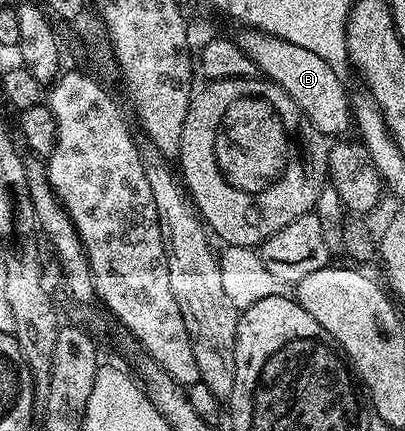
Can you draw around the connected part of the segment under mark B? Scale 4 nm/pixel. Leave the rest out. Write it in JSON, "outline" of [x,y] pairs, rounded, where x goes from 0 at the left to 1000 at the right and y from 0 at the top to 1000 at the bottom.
{"outline":[[[605,65],[598,72],[590,104],[622,139],[627,155],[662,188],[681,190],[689,204],[699,204],[699,213],[709,213],[728,241],[738,241],[758,278],[768,278],[790,311],[859,313],[852,309],[874,290],[867,227],[859,216],[852,220],[852,200],[820,142],[798,139],[790,130],[778,130],[778,121],[758,121],[758,111],[738,111],[733,102],[719,102],[696,88],[652,79],[647,70]]]}

